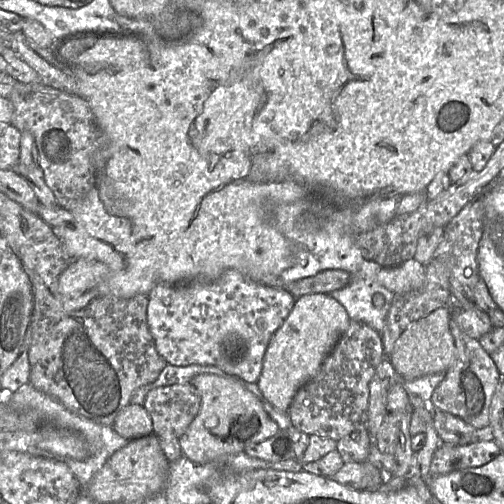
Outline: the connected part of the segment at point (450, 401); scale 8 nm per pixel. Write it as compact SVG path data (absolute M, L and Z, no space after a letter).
M452 318L450 329L455 344L454 358L443 380L434 389L429 406L452 414L476 429L482 429L489 425L490 405L500 381L500 374L479 341L461 331Z

